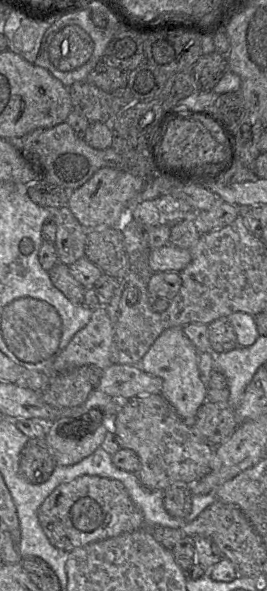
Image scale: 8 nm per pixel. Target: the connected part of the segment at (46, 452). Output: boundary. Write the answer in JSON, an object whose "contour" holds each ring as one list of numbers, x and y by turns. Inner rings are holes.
{"contour":[[30,438,20,453,20,473,29,483,46,482,57,464,45,438]]}

